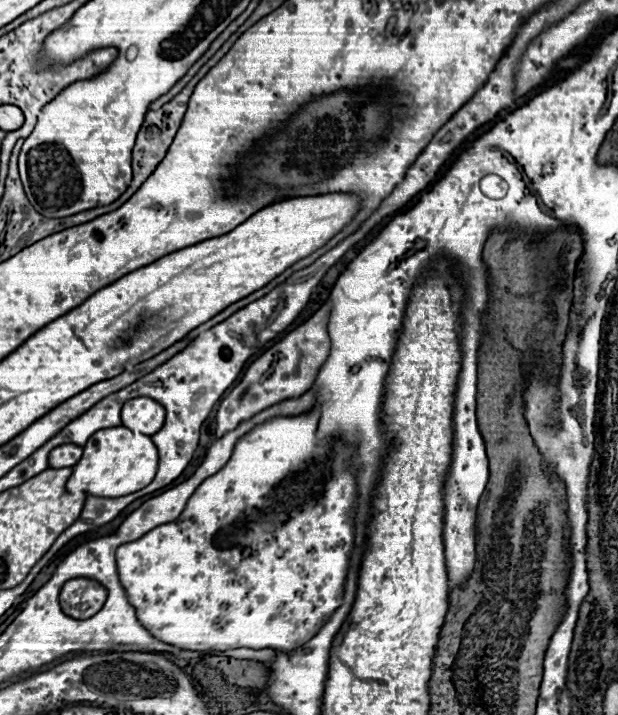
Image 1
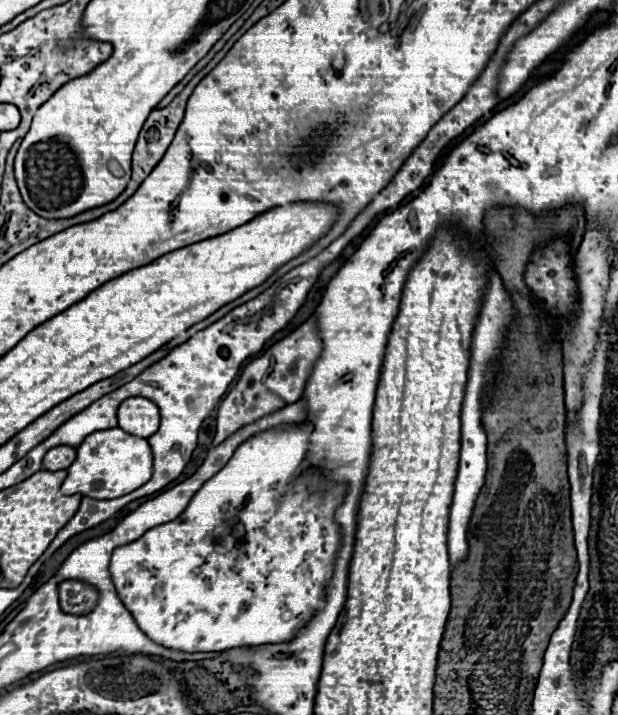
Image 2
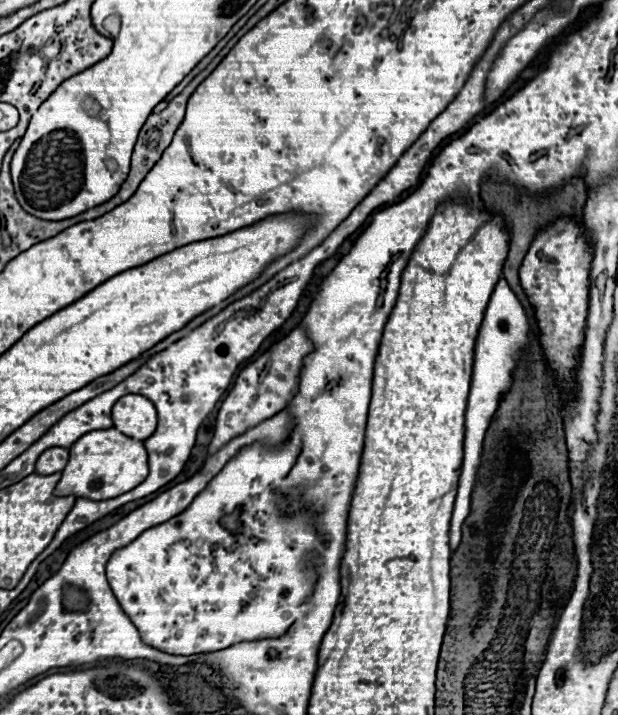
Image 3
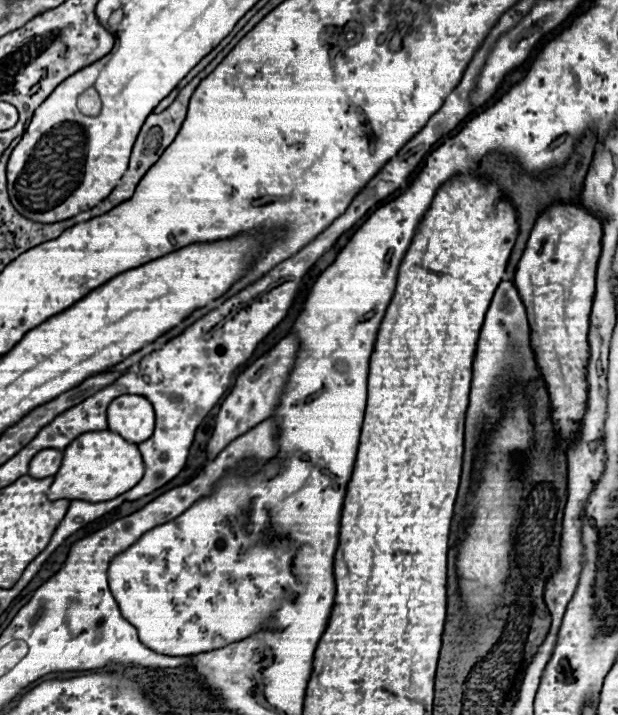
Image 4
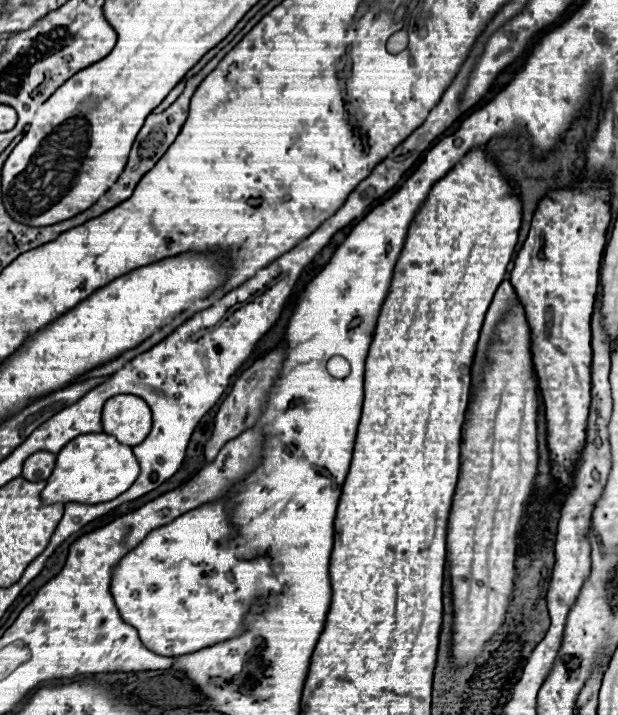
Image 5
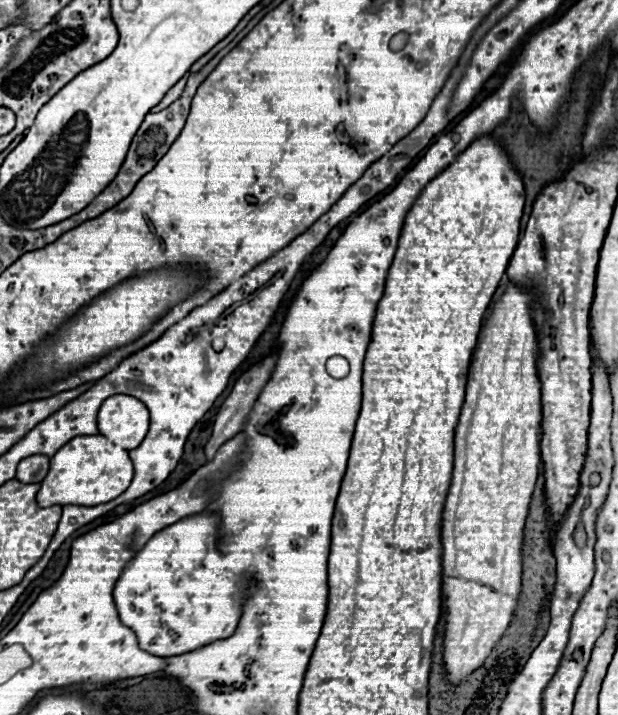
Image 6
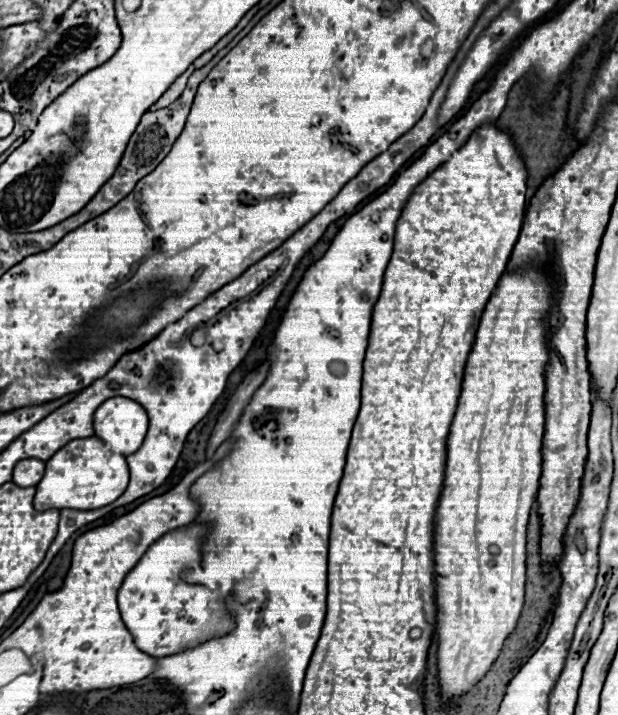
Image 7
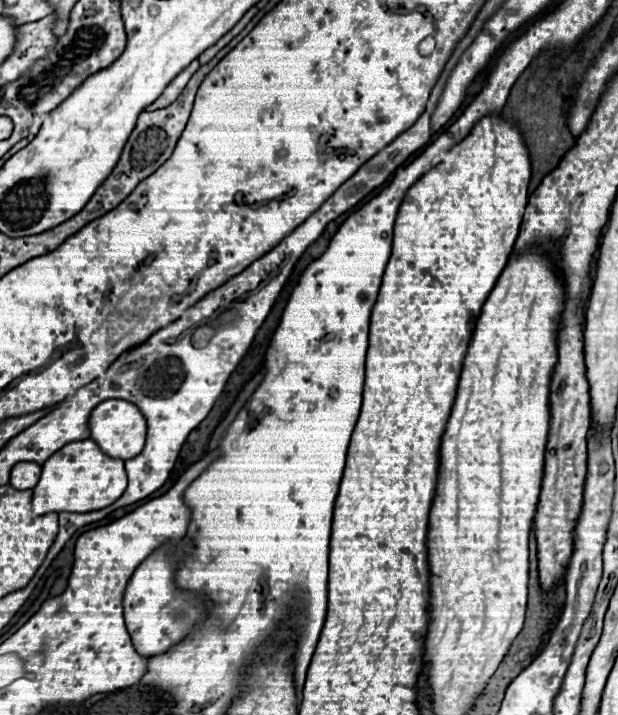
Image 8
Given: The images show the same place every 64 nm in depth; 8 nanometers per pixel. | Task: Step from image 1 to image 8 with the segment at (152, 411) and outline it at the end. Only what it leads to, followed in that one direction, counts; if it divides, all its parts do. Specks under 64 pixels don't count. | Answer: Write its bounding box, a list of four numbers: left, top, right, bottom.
[90,400,146,460]

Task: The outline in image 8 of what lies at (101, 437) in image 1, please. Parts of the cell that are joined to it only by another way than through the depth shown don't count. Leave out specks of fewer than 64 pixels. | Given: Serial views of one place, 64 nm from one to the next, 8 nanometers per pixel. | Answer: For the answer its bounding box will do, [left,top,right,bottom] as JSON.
[32,440,128,516]

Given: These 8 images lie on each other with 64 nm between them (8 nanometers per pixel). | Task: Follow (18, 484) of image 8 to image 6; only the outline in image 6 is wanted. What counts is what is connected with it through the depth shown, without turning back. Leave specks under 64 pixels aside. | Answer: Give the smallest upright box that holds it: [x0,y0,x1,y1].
[16,454,50,484]

